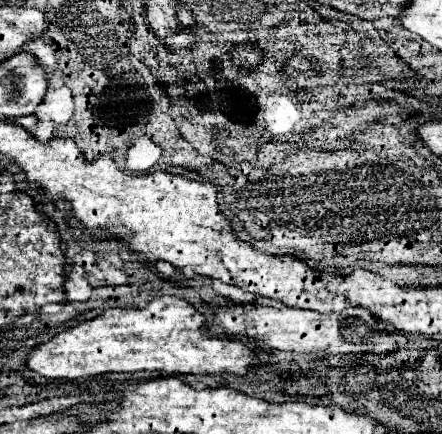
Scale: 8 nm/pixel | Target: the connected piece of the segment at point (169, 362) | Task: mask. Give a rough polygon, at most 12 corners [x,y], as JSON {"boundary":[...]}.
{"boundary":[[158,296],[110,308],[32,350],[46,378],[164,370],[244,378],[258,358],[202,338],[206,318]]}

